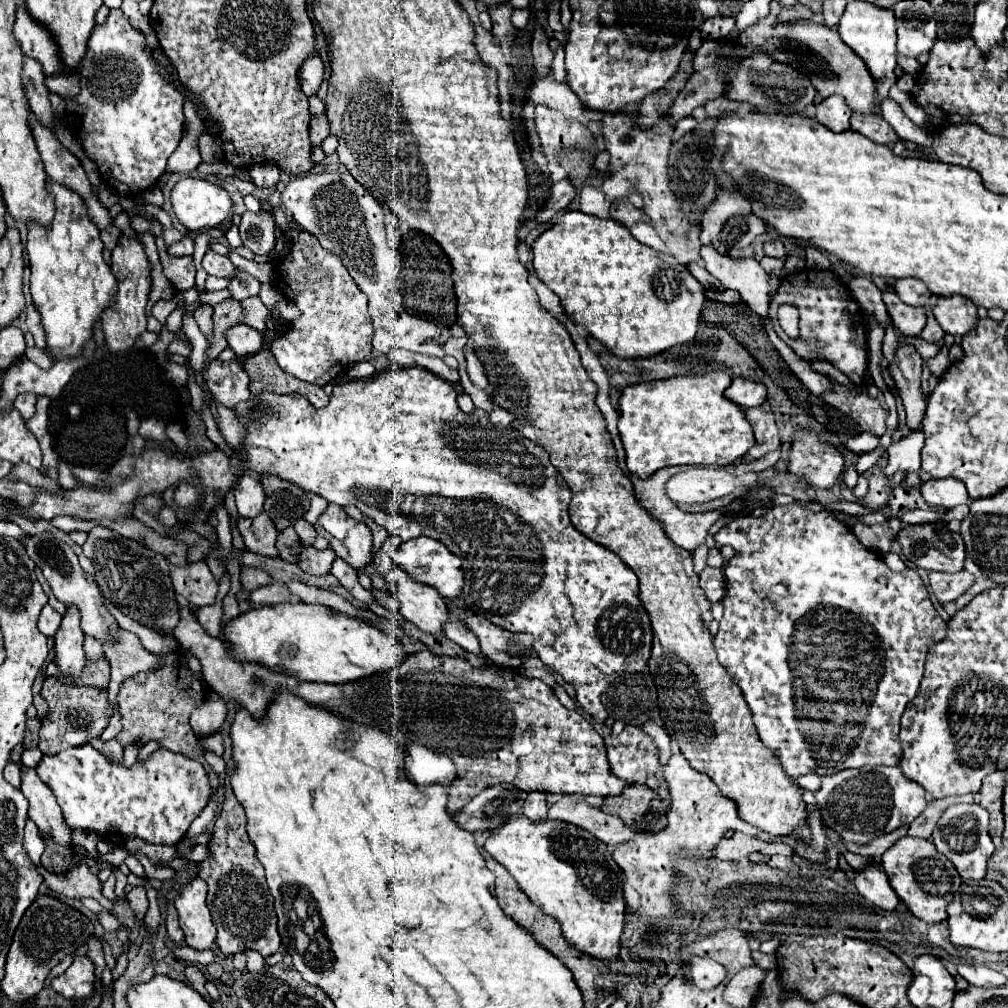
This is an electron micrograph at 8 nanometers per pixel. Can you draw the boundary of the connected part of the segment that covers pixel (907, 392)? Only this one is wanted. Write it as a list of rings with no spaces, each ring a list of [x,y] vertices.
[[[901,341],[895,349],[895,361],[889,365],[895,389],[905,405],[907,425],[911,429],[919,429],[919,421],[925,417],[927,407],[927,399],[921,393],[921,363],[923,361],[917,349]]]

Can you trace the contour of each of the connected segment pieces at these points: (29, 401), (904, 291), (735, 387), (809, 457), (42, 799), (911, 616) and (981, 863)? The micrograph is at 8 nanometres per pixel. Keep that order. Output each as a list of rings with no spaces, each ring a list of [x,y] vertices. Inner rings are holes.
[[[23,393],[23,395],[19,395],[15,399],[15,409],[21,413],[23,419],[33,417],[33,413],[35,413],[35,401],[37,401],[37,397],[33,393]]]
[[[905,277],[895,281],[895,293],[901,297],[903,303],[913,305],[913,307],[923,307],[927,299],[931,297],[931,291],[927,285],[915,277]]]
[[[741,377],[733,379],[733,383],[725,389],[723,393],[729,401],[733,401],[735,405],[749,409],[749,407],[757,407],[763,405],[767,401],[767,391],[763,383],[755,383],[755,381],[743,381]]]
[[[799,431],[797,435],[799,441],[791,447],[789,471],[815,487],[831,489],[845,469],[843,455],[833,445],[819,441],[811,431]]]
[[[21,767],[21,791],[23,791],[25,799],[29,801],[29,819],[37,823],[41,835],[55,837],[57,843],[63,843],[65,847],[71,847],[71,827],[67,827],[67,823],[63,821],[63,815],[61,815],[61,809],[59,809],[59,805],[55,801],[55,795],[37,777],[37,773],[31,767]]]
[[[795,503],[771,507],[761,517],[747,515],[741,519],[733,519],[715,535],[715,541],[727,543],[735,549],[733,559],[729,559],[729,563],[725,565],[725,589],[727,591],[721,601],[725,607],[725,613],[719,621],[719,633],[715,635],[715,649],[719,655],[719,663],[727,669],[731,679],[741,687],[741,693],[743,693],[747,707],[753,715],[753,723],[757,725],[761,741],[779,757],[785,773],[791,775],[793,779],[797,779],[807,773],[833,775],[835,769],[843,771],[843,769],[861,769],[867,765],[873,765],[873,767],[875,765],[899,765],[899,761],[903,757],[903,749],[899,743],[899,719],[901,719],[907,703],[911,703],[915,699],[915,693],[917,693],[919,683],[923,679],[923,665],[927,659],[929,645],[935,641],[941,641],[947,633],[947,623],[935,611],[919,573],[915,569],[903,569],[901,573],[891,571],[877,553],[865,549],[859,543],[859,539],[853,535],[853,531],[849,527],[845,527],[841,521],[837,521],[831,513],[825,513],[825,511],[813,513],[811,509],[795,505]],[[811,637],[823,637],[823,641],[819,641],[819,645],[811,645]],[[815,677],[827,677],[827,689],[835,689],[835,693],[867,693],[867,697],[871,697],[871,709],[867,709],[867,725],[863,725],[863,737],[859,737],[859,745],[855,745],[855,749],[851,749],[851,757],[847,757],[847,761],[843,761],[843,765],[815,765],[815,757],[811,757],[811,745],[807,745],[807,741],[803,741],[803,733],[807,733],[807,737],[809,737],[811,735],[811,721],[817,721],[817,717],[819,717],[819,703],[807,701],[807,697],[811,697],[811,681],[815,681]],[[795,717],[799,717],[801,729],[787,729],[787,725],[791,725],[791,721],[795,721]]]
[[[961,803],[961,805],[949,807],[935,827],[933,843],[939,849],[939,853],[943,853],[955,865],[961,879],[965,881],[983,879],[987,859],[995,851],[993,841],[989,837],[989,813],[983,811],[981,805],[977,803]]]

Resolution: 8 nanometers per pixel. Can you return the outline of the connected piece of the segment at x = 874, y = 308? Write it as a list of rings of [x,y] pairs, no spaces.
[[[855,277],[849,283],[849,291],[853,295],[853,299],[871,315],[875,317],[883,327],[889,323],[889,313],[885,309],[885,303],[881,299],[881,291],[877,289],[877,285],[869,279],[869,277]]]

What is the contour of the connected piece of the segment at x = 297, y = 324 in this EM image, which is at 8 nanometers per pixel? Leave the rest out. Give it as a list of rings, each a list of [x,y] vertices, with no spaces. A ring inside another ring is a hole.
[[[287,229],[285,235],[289,237],[291,249],[275,265],[271,283],[299,307],[301,315],[291,321],[291,329],[273,339],[271,353],[285,373],[325,387],[349,365],[369,361],[371,357],[373,329],[367,317],[367,297],[359,291],[341,259],[325,251],[313,233]]]

